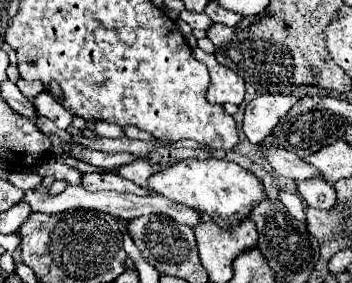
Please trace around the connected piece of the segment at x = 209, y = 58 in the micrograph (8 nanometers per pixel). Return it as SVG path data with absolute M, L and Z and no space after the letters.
M199 47L193 49L193 57L197 61L205 63L209 69L209 75L211 75L211 83L207 89L207 101L217 103L217 105L225 105L225 103L241 105L241 101L245 97L243 79L237 73L233 73L231 69L217 63L215 55L209 55L209 53L201 51Z

